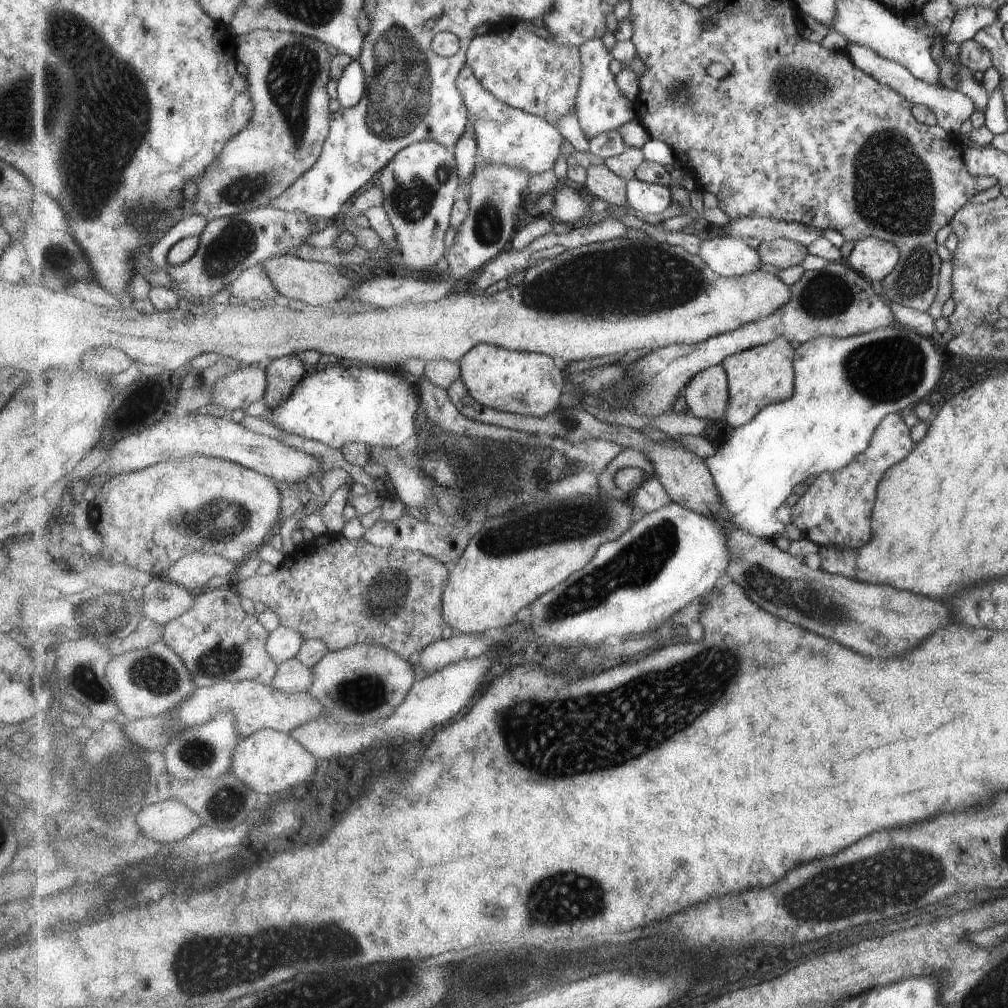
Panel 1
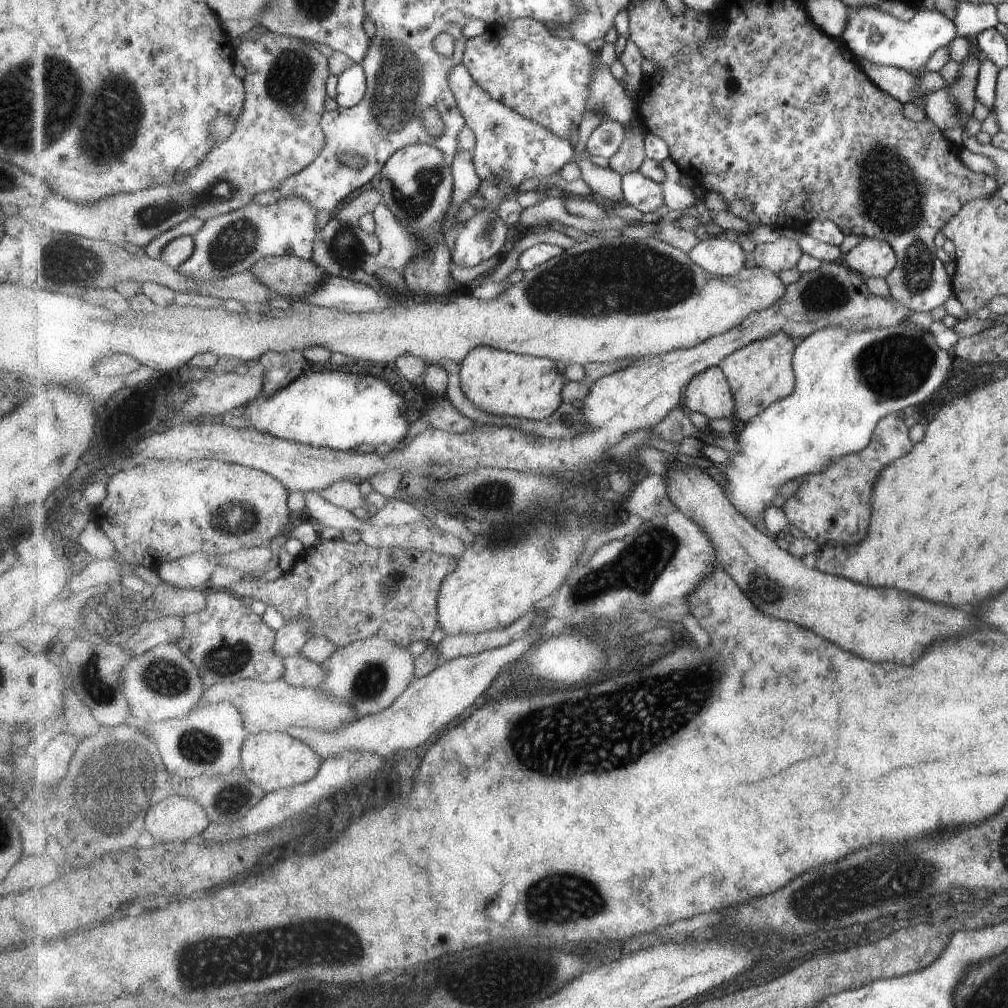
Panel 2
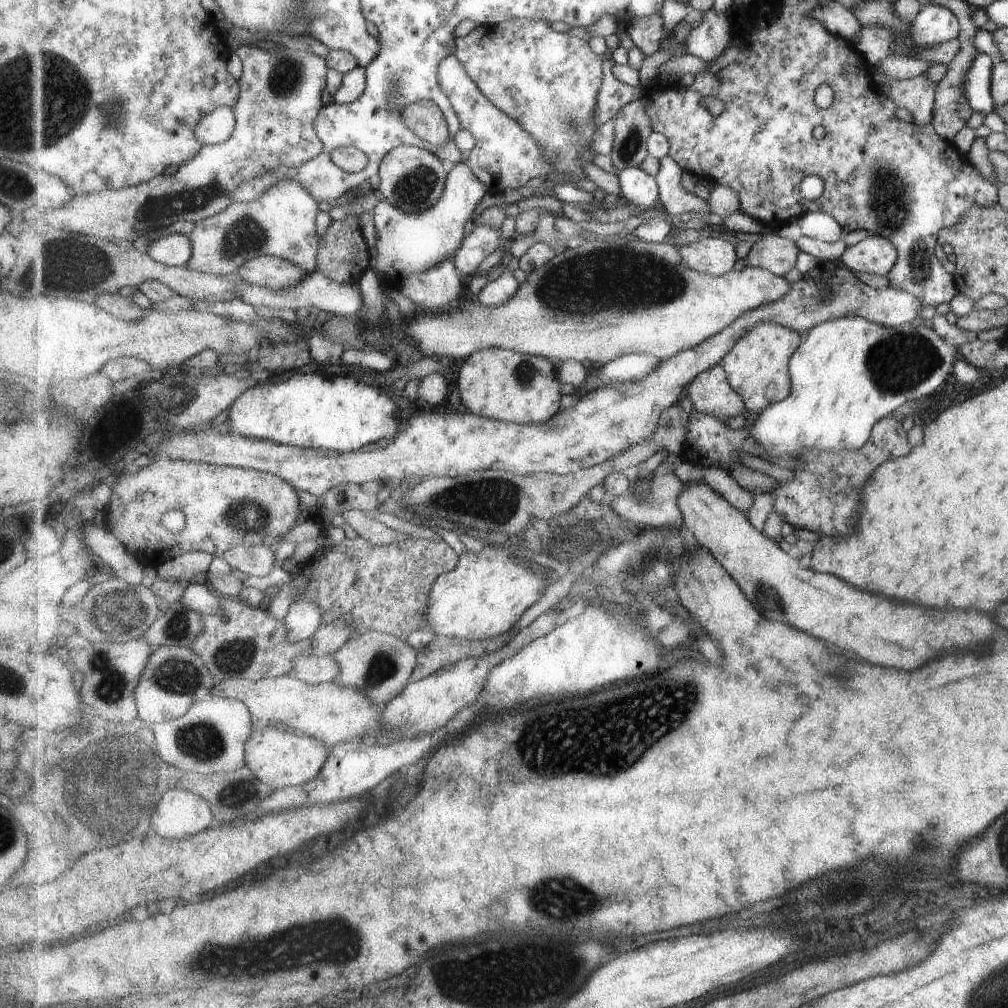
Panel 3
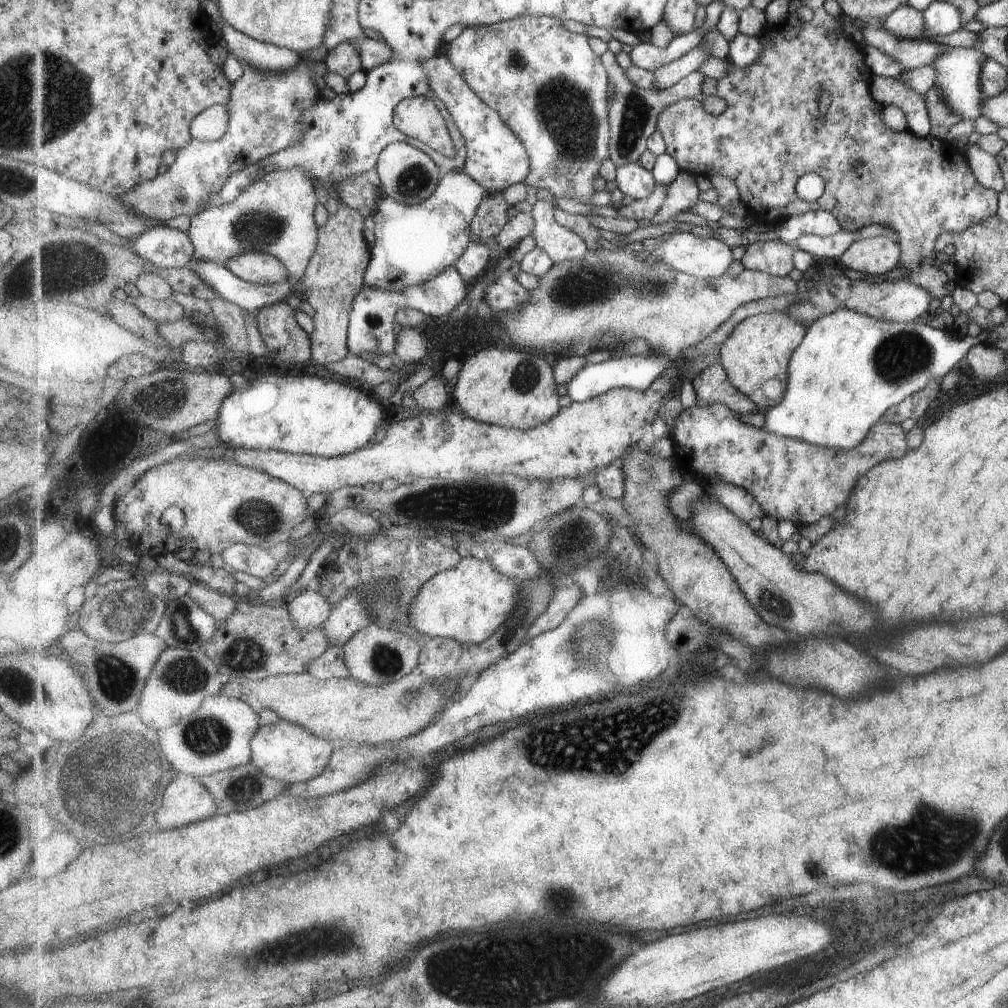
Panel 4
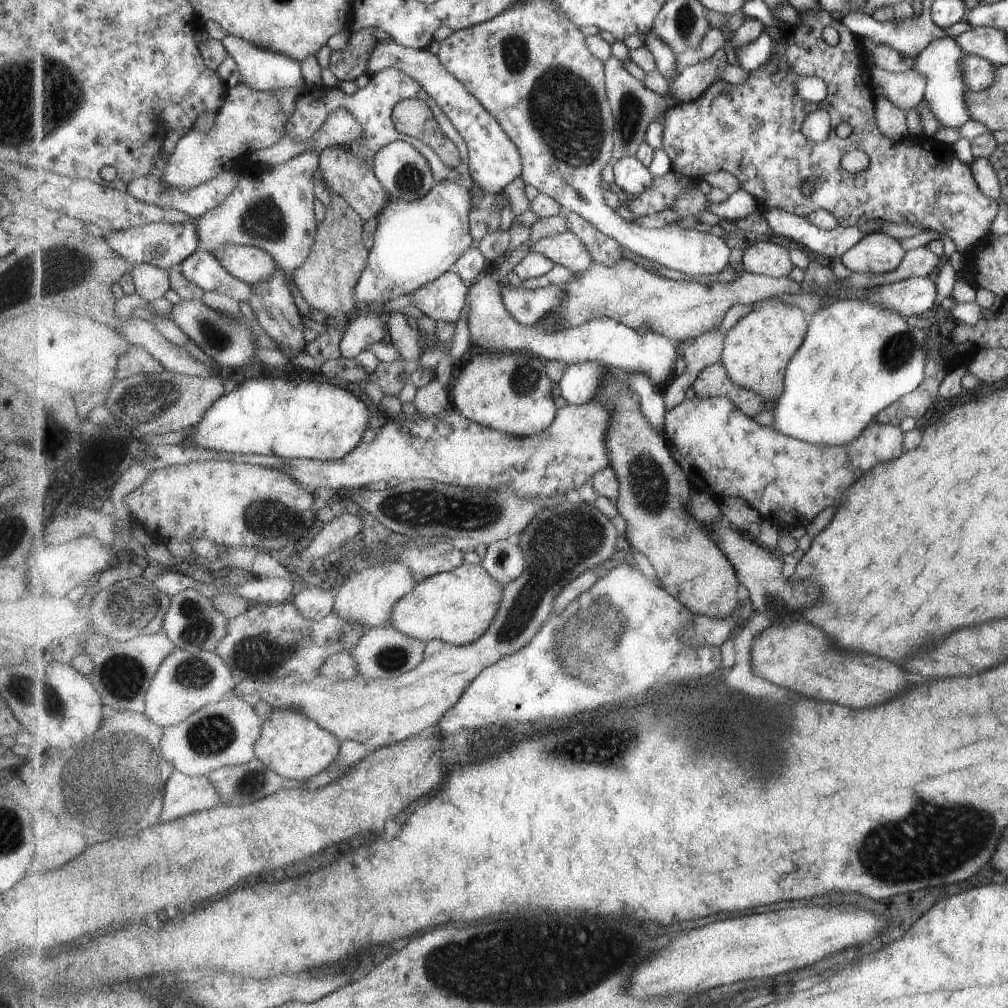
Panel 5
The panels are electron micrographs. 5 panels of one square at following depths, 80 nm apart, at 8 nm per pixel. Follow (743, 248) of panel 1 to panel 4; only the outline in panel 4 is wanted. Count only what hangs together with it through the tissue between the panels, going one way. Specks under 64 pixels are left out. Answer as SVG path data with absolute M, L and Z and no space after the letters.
M673 232L667 234L665 240L660 240L651 251L646 251L645 255L651 254L656 260L663 260L665 264L673 266L675 270L683 273L689 273L699 278L716 278L724 276L733 264L733 248L725 239L700 238L689 232Z

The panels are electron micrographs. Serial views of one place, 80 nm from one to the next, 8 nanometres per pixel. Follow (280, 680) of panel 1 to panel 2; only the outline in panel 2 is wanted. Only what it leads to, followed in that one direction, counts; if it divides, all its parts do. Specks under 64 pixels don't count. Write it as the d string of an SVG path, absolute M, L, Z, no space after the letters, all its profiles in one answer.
M300 652L284 661L286 671L281 678L296 687L318 687L328 675L326 666L309 660Z

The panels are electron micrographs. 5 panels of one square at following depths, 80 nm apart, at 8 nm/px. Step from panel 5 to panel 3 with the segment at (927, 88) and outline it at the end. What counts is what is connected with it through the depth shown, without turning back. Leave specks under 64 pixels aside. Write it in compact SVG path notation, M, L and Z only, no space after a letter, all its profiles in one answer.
M977 52L973 60L967 64L961 88L963 98L967 100L965 104L969 104L971 112L988 115L993 109L994 103L989 94L989 78L994 61L986 53Z

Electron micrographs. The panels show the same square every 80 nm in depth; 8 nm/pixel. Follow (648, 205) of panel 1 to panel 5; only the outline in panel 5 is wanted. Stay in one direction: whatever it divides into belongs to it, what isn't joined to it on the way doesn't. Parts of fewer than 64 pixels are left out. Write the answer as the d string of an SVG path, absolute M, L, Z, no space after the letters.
M637 155L626 156L614 164L616 184L634 198L643 194L654 181L650 167L645 166Z

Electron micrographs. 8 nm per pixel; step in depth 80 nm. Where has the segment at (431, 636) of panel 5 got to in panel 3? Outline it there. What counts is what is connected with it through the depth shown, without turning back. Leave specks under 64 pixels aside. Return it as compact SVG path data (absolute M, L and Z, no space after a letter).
M488 538L485 539L485 548L481 552L466 551L460 556L458 566L433 584L426 630L436 637L485 641L509 633L525 612L543 598L545 588L551 583L541 571L534 571L511 554L511 550L521 548L515 538L508 554L503 554L501 549L490 544Z

